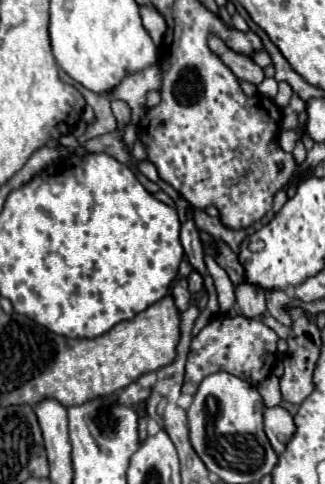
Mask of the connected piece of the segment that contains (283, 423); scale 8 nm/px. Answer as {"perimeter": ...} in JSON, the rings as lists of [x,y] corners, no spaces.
{"perimeter":[[[280,406],[268,408],[268,410],[264,410],[264,430],[266,430],[266,436],[268,436],[274,452],[280,454],[280,452],[284,452],[286,444],[292,438],[292,432],[294,432],[292,416]]]}

